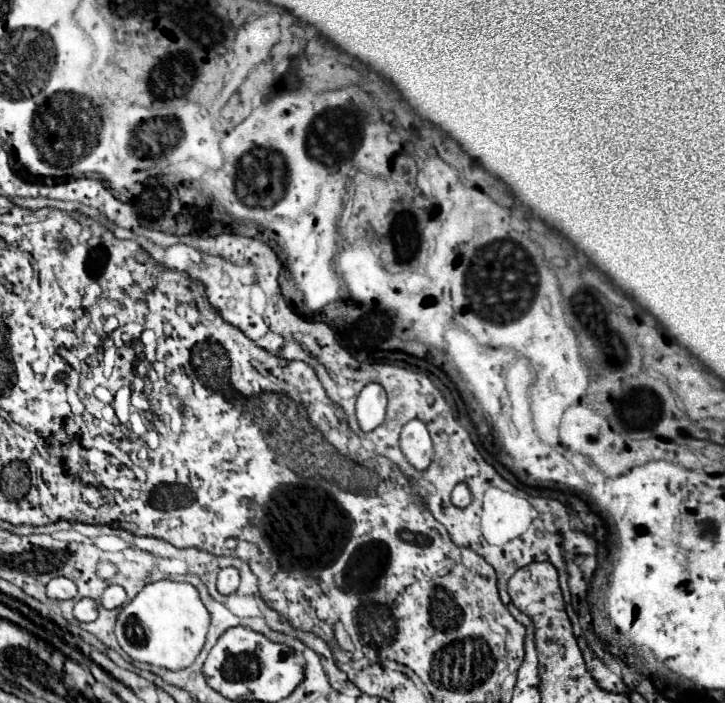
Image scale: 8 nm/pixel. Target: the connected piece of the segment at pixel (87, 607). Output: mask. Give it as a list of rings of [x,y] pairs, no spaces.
[[[78,599],[74,605],[74,617],[82,623],[94,621],[98,617],[98,607],[92,599]]]

